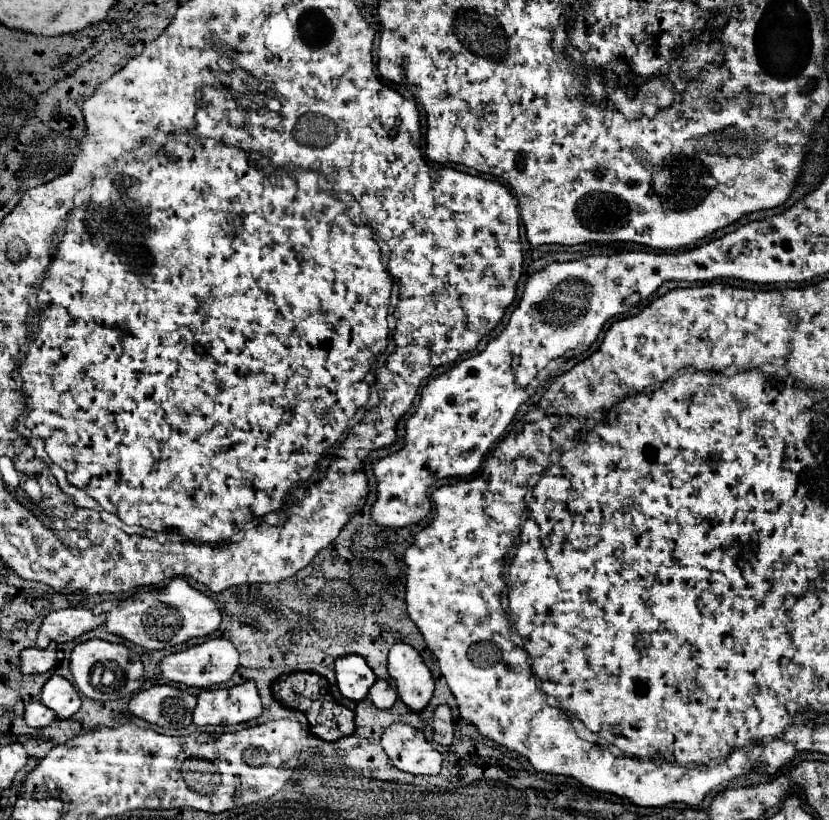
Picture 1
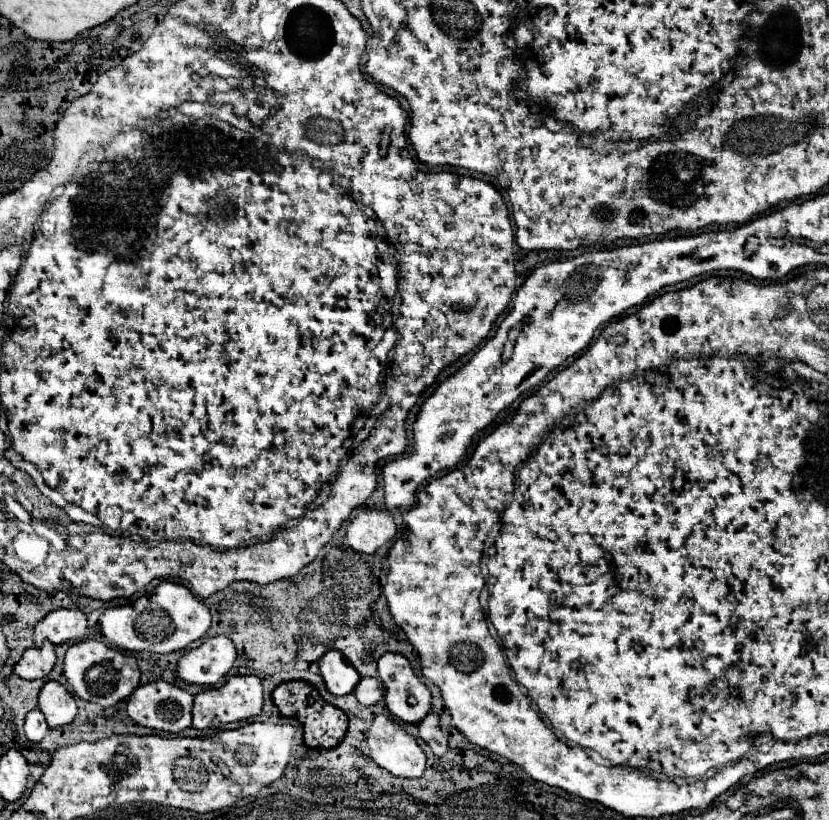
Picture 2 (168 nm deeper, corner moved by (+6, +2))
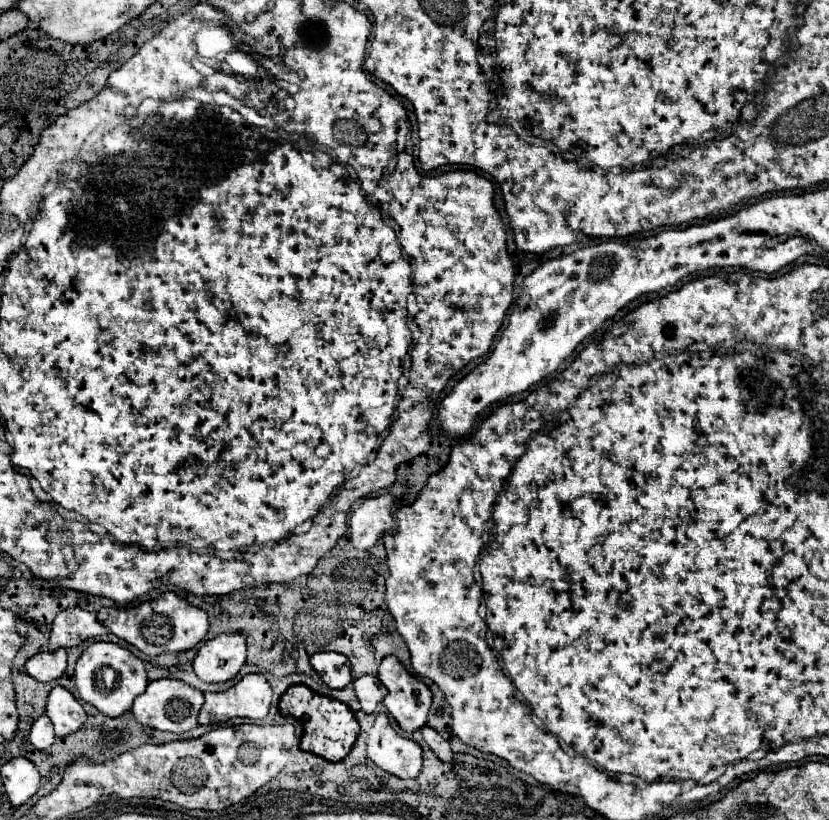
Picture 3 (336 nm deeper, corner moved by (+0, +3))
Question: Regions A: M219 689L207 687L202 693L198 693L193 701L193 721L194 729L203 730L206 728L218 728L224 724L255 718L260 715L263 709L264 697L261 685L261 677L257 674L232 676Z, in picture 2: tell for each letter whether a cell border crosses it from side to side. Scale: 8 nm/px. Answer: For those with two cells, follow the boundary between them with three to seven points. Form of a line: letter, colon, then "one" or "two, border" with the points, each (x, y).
A: one

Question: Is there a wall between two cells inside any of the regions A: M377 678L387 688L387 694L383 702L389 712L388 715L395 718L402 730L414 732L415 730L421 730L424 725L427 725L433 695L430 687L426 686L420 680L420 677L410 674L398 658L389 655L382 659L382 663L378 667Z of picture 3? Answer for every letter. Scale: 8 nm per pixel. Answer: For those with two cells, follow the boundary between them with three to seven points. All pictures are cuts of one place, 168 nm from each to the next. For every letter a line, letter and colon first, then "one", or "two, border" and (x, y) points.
A: one

